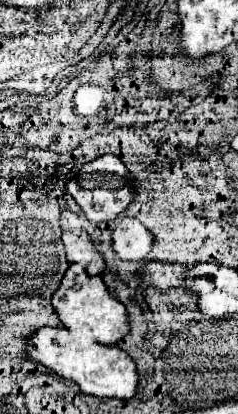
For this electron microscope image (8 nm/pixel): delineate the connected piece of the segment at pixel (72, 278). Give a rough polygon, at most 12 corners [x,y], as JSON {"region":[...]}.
{"region":[[69,264],[51,298],[67,330],[117,344],[125,306],[101,276]]}

